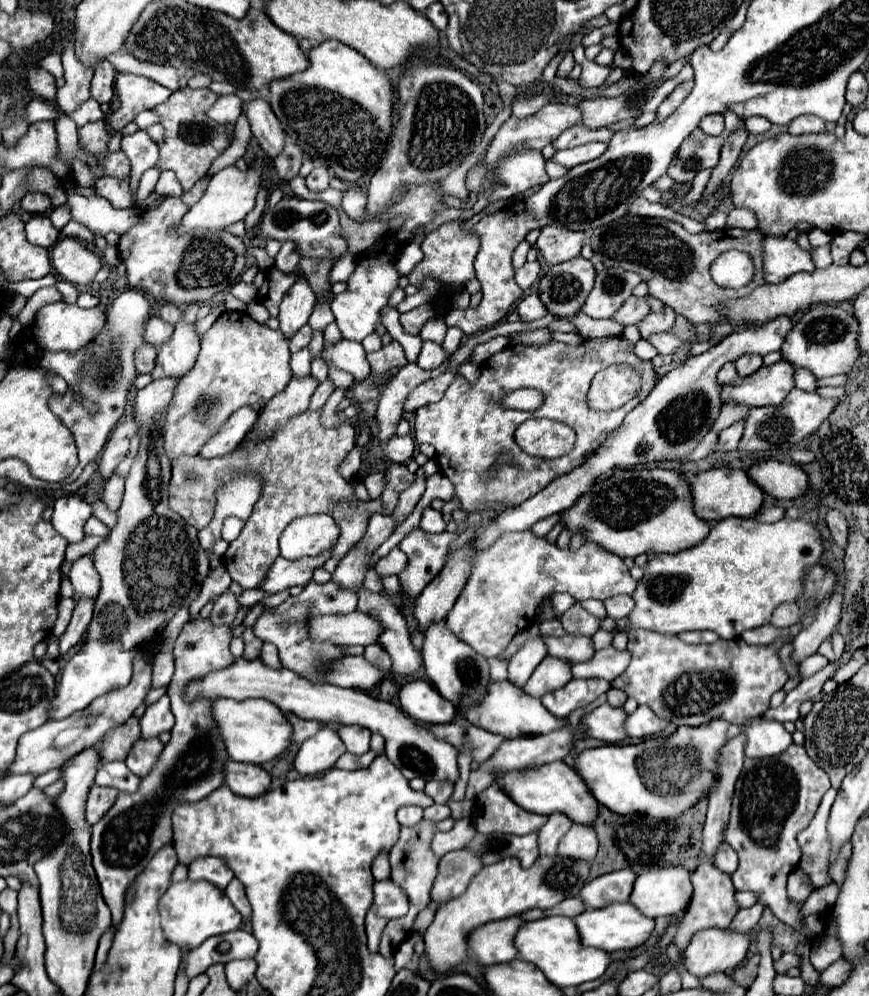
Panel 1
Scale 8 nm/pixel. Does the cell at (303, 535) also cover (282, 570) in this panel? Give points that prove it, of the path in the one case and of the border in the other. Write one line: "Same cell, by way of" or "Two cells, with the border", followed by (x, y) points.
Two cells, with the border (281, 555), (284, 558), (293, 560), (303, 558), (304, 556), (317, 556), (333, 547)

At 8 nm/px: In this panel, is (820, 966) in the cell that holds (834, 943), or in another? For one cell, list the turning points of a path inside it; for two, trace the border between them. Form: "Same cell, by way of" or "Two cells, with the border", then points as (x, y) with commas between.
Same cell, by way of (831, 954)

